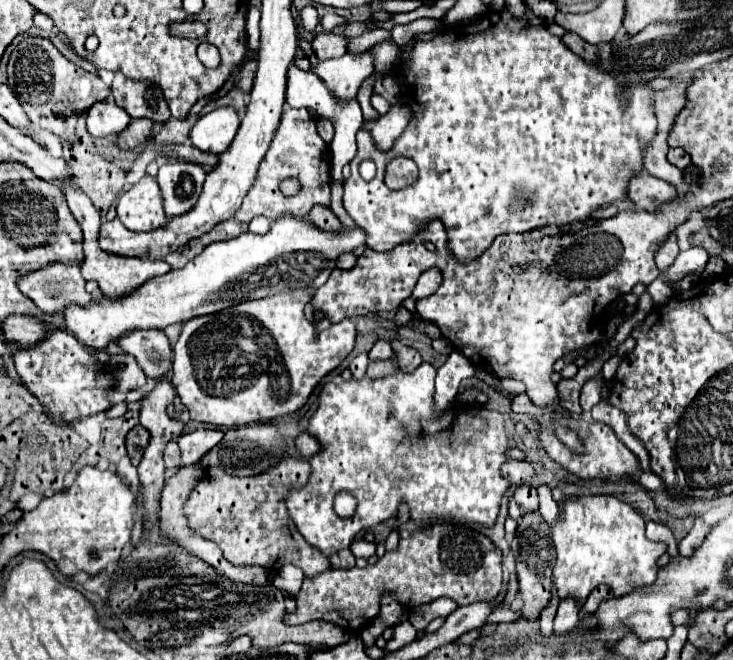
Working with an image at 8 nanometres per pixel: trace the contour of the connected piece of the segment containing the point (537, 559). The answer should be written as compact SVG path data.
M539 511L521 515L521 519L517 521L517 531L515 531L515 539L511 543L511 551L517 559L519 591L521 591L521 599L523 599L521 613L531 623L537 623L541 609L551 599L551 585L553 585L551 571L553 571L553 563L555 563L555 545L551 541L551 525L541 517Z

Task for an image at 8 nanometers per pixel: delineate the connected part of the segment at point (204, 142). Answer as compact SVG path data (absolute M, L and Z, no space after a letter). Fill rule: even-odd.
M217 107L203 115L191 129L191 143L207 153L221 155L239 129L239 115L233 107Z

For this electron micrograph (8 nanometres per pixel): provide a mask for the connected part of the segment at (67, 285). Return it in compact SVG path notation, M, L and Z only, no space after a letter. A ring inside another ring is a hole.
M51 265L37 269L19 279L19 291L27 295L42 313L61 315L65 305L89 305L95 301L85 291L85 279L79 273L79 265Z

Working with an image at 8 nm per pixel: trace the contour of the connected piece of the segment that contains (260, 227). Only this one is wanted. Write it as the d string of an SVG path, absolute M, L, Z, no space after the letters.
M259 216L251 220L248 230L255 234L265 234L270 230L270 228L271 220L266 217Z

